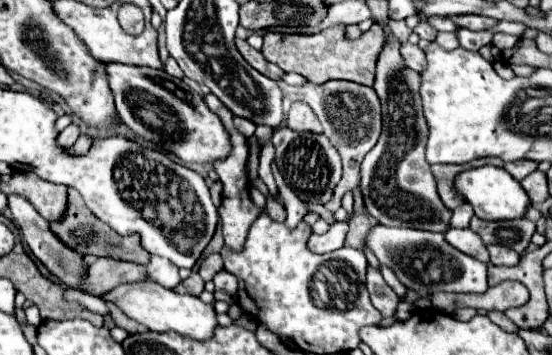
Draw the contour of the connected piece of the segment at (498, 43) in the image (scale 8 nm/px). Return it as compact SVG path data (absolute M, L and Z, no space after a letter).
M496 33L494 39L492 39L492 45L498 47L500 51L502 51L502 49L512 49L516 43L518 43L518 37L506 35L506 33Z

